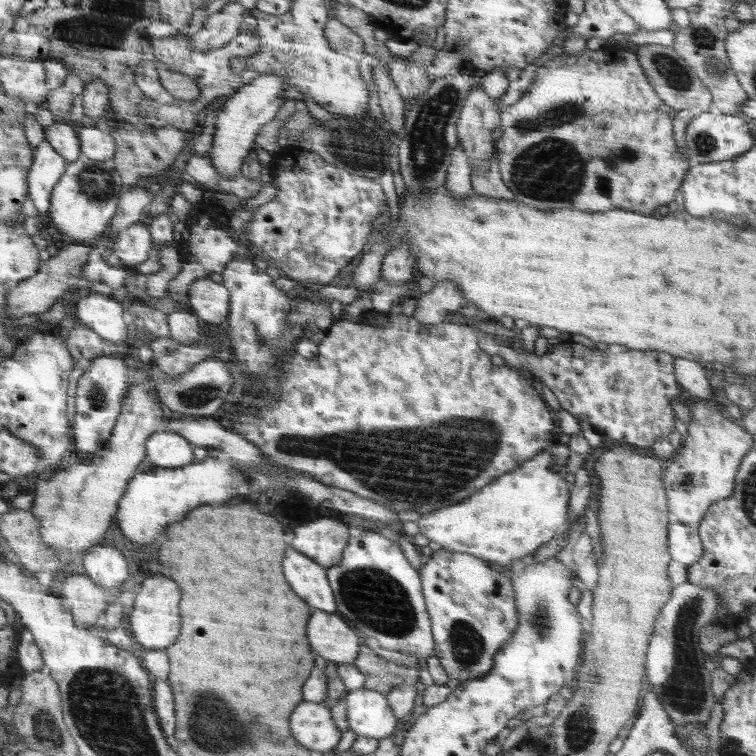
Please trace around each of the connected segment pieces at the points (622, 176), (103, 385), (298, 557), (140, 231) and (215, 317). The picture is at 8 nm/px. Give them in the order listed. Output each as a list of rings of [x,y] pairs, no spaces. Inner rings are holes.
[[[609,44],[600,50],[586,48],[581,54],[574,56],[566,54],[562,50],[558,56],[536,69],[534,82],[530,89],[512,106],[506,106],[501,111],[502,123],[499,126],[502,129],[502,136],[495,142],[495,156],[499,163],[499,173],[506,188],[512,192],[517,201],[528,204],[530,208],[536,208],[536,210],[590,208],[588,212],[606,212],[606,210],[622,208],[643,214],[655,214],[654,210],[658,206],[662,206],[662,202],[674,201],[676,192],[680,190],[680,186],[683,186],[692,166],[688,161],[689,156],[682,156],[678,152],[678,144],[676,144],[674,132],[672,132],[672,118],[668,112],[658,110],[658,108],[664,108],[664,100],[660,99],[638,58],[636,53],[633,54]]]
[[[98,356],[92,360],[92,366],[84,371],[77,386],[77,412],[75,416],[75,442],[79,452],[89,457],[104,448],[108,438],[112,437],[116,422],[121,414],[130,382],[126,361],[117,356]]]
[[[288,548],[288,560],[284,560],[284,572],[288,572],[288,580],[292,580],[292,588],[308,600],[314,608],[334,613],[338,611],[335,595],[324,565],[304,556],[302,552]]]
[[[134,223],[118,233],[114,240],[113,252],[118,256],[122,267],[134,268],[147,258],[152,251],[152,237],[149,225]]]
[[[200,278],[191,284],[187,299],[198,318],[219,325],[226,321],[228,289],[225,285],[212,282],[210,278]]]

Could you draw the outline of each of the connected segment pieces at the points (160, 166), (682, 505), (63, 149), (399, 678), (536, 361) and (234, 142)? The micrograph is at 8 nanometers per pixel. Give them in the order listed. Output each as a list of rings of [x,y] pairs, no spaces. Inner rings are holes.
[[[115,124],[110,129],[110,135],[114,137],[116,150],[113,156],[116,171],[123,176],[125,190],[139,184],[144,177],[166,172],[166,169],[175,161],[176,156],[184,150],[185,131],[172,126],[159,129],[136,130],[128,124]]]
[[[693,397],[686,405],[693,415],[691,424],[686,424],[688,435],[674,452],[664,478],[668,504],[675,520],[696,526],[704,519],[708,508],[718,500],[726,500],[734,494],[741,463],[748,456],[754,440],[735,420],[720,416],[722,400],[703,400]],[[721,401],[721,406],[718,403]]]
[[[69,121],[57,122],[44,128],[45,136],[62,153],[70,163],[76,162],[84,154],[82,152],[82,140],[79,130]]]
[[[367,645],[359,652],[359,658],[354,660],[354,665],[365,674],[363,689],[374,690],[388,694],[400,684],[419,685],[418,668],[408,668],[396,662],[384,660]]]
[[[478,330],[478,345],[488,355],[501,356],[510,367],[528,369],[554,393],[560,407],[578,421],[592,425],[602,437],[625,442],[632,448],[650,451],[658,438],[667,438],[674,430],[672,400],[682,402],[682,390],[676,382],[675,356],[662,351],[636,350],[621,344],[592,348],[571,338],[548,346],[539,356],[520,352],[517,347],[496,343],[493,335]]]
[[[261,74],[254,81],[240,87],[238,92],[225,102],[224,107],[216,116],[212,152],[210,153],[210,159],[222,178],[230,180],[240,173],[242,158],[250,154],[252,142],[260,126],[270,122],[274,114],[280,110],[280,106],[284,104],[284,92],[286,92],[286,84],[282,84],[280,75]]]

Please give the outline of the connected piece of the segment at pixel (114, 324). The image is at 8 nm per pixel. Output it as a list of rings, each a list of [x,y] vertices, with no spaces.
[[[90,293],[83,296],[76,304],[77,317],[86,326],[110,342],[124,342],[128,340],[128,328],[124,322],[124,306],[116,302],[110,295]]]

